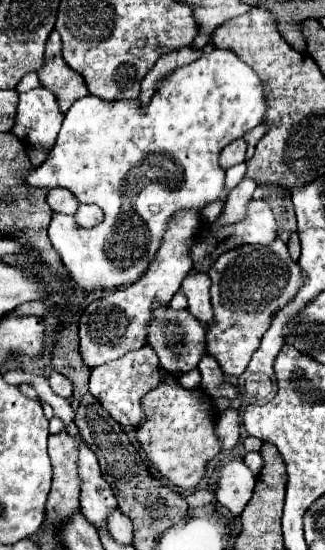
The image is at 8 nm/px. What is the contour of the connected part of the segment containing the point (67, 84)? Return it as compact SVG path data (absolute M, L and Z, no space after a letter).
M53 31L47 39L45 63L37 73L41 85L55 93L61 111L67 111L75 99L89 95L81 75L65 63L61 55L61 37L57 35L57 31Z

